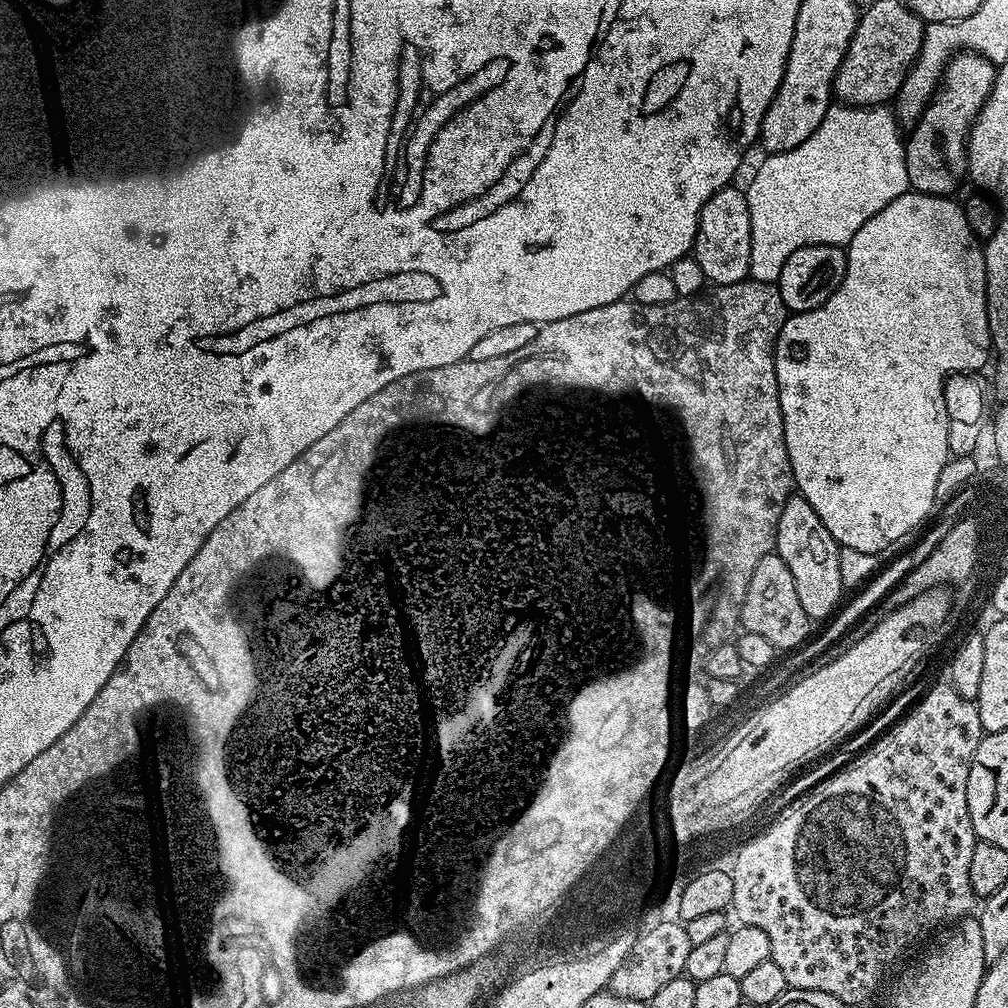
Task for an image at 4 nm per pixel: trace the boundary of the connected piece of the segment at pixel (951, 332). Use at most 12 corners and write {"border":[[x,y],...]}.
{"border":[[909,190],[776,339],[799,495],[883,553],[993,351],[955,199]]}

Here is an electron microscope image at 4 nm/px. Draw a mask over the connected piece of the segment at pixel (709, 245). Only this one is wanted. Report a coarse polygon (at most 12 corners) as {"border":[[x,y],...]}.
{"border":[[736,186],[702,206],[694,255],[713,285],[749,279],[750,210]]}

